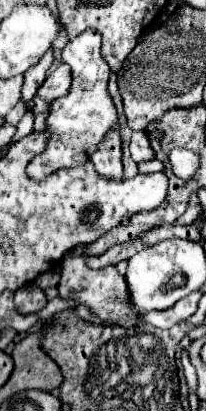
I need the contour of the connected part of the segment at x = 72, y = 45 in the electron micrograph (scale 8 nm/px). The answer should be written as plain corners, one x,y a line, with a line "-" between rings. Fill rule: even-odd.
86,29
78,37
70,39
62,49
62,61
72,69
72,89
68,95
58,97
50,103
50,113
44,125
48,139
46,149
44,153
36,155
26,169
34,181
46,181
48,175
56,173
56,169
88,163
92,153
96,153
100,141
104,141
106,133
120,131
118,111
108,93
110,67
100,55
100,33
96,33
96,29

